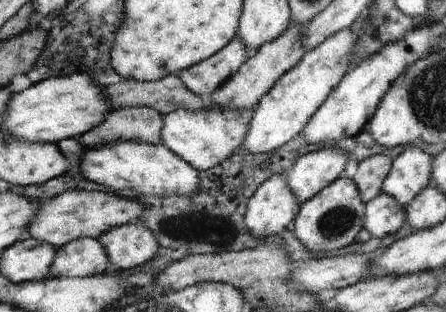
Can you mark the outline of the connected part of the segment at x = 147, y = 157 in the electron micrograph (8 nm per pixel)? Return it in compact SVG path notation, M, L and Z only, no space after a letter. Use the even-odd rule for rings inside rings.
M112 142L94 148L84 148L78 166L84 178L113 190L134 190L141 196L192 196L200 186L199 171L163 144L140 142Z

